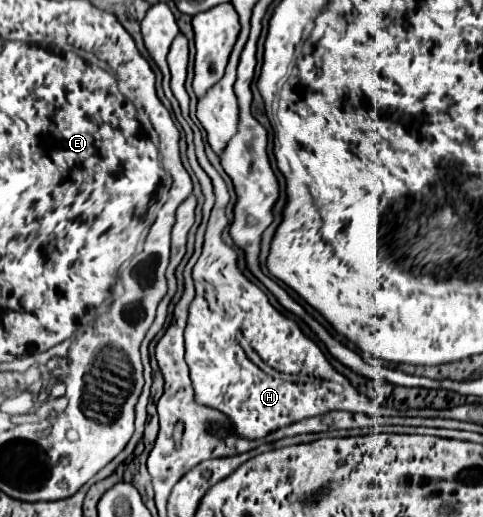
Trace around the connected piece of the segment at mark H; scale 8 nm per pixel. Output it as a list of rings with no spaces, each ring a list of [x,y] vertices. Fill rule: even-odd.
[[[182,33],[170,47],[168,65],[172,73],[172,93],[182,107],[184,119],[194,129],[196,157],[212,179],[216,195],[216,203],[206,227],[204,251],[192,271],[196,297],[190,303],[188,325],[184,331],[185,361],[190,367],[196,403],[222,411],[230,419],[234,433],[238,433],[242,439],[264,439],[266,435],[288,427],[290,423],[316,417],[326,411],[361,412],[372,417],[394,415],[394,409],[376,405],[374,399],[356,391],[350,381],[330,365],[322,349],[304,335],[298,323],[274,309],[266,293],[238,269],[236,251],[222,241],[222,229],[228,225],[224,217],[224,207],[228,203],[226,183],[208,161],[202,133],[188,113],[190,97],[184,87],[188,67],[188,39]],[[240,337],[248,343],[256,357],[248,355],[248,349],[242,345]],[[330,383],[338,383],[342,391],[332,391]]]

